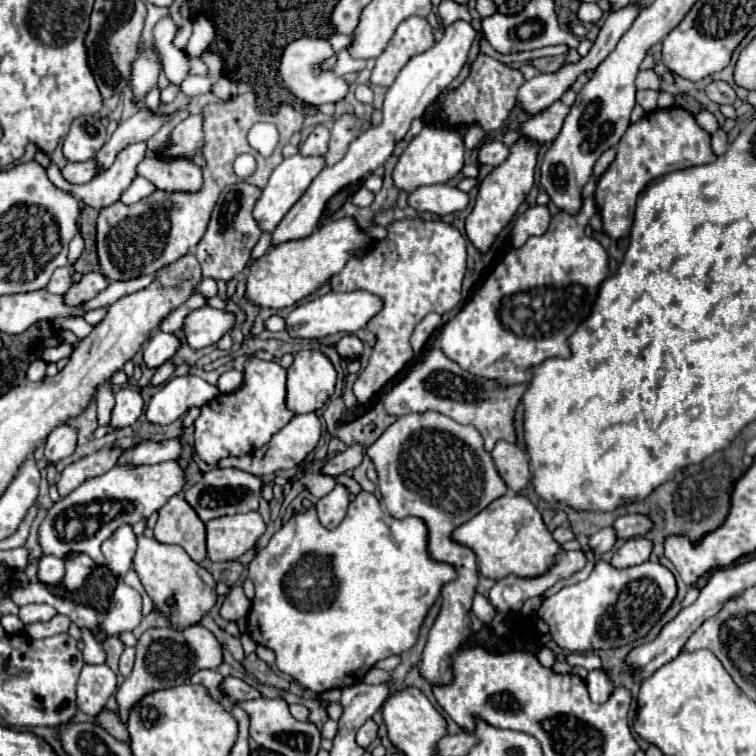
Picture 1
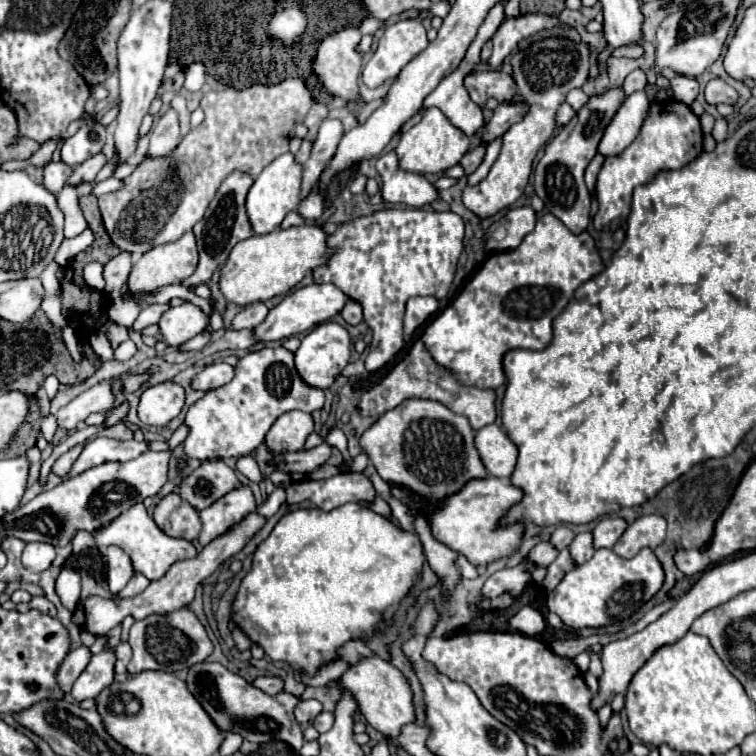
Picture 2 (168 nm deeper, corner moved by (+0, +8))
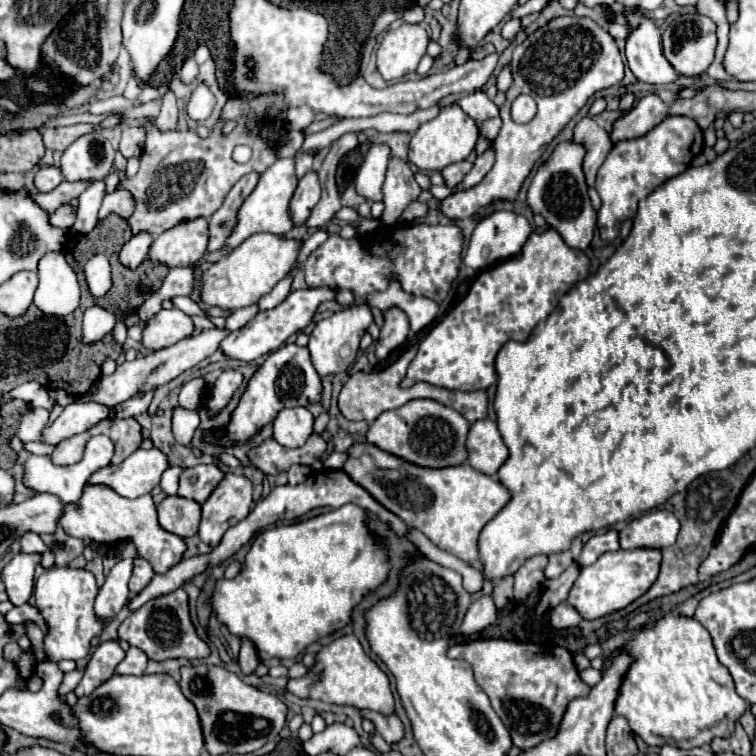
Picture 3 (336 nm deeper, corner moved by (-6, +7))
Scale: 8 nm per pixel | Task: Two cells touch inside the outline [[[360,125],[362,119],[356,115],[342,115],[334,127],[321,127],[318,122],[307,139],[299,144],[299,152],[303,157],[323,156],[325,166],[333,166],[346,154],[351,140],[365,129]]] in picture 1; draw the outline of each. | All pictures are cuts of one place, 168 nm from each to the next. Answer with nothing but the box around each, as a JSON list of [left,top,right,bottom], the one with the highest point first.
[[323,115,365,166],[299,122,330,157]]

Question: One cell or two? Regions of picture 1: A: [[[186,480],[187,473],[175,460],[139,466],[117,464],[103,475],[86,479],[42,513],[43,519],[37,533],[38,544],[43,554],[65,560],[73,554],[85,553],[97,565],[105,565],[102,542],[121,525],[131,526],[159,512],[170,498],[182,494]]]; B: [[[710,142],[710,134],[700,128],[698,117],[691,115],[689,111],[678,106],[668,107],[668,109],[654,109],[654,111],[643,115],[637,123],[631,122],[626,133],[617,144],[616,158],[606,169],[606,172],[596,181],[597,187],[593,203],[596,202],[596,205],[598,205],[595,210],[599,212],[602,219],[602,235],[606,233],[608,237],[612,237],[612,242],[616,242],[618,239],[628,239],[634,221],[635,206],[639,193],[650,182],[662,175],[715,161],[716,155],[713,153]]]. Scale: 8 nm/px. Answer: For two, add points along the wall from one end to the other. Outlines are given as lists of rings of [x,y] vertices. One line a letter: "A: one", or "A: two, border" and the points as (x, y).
A: one
B: one

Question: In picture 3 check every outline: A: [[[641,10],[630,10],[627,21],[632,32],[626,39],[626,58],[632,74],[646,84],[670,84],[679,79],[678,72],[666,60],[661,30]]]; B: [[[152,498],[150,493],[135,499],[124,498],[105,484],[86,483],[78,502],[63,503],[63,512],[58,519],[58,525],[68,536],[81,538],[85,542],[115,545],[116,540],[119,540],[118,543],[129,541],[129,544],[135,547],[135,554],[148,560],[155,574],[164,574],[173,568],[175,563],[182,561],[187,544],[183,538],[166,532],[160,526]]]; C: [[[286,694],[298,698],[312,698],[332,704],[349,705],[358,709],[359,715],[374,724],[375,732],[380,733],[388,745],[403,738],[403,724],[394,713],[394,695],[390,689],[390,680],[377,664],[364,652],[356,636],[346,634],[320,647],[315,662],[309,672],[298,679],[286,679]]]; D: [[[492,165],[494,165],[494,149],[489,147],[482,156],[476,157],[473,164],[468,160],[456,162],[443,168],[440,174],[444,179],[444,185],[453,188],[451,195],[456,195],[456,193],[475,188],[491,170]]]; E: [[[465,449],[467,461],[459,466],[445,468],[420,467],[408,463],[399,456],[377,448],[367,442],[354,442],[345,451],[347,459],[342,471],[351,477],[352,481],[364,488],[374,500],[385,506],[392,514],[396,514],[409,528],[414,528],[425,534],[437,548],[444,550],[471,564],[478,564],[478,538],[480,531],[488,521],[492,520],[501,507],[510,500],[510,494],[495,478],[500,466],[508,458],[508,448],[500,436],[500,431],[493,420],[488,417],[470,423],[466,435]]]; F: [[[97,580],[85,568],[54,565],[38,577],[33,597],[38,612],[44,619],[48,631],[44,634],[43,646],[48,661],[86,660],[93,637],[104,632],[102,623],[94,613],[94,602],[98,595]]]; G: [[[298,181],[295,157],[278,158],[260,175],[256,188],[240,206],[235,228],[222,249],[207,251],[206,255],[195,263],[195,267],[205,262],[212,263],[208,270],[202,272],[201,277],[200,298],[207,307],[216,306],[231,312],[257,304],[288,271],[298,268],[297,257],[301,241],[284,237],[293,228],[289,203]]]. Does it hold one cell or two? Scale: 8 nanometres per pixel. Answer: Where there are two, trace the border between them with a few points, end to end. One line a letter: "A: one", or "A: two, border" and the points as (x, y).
A: one
B: one
C: two, border (358, 709), (366, 708), (386, 714), (393, 713)
D: two, border (473, 164), (467, 174), (453, 188)
E: two, border (466, 463), (469, 463), (478, 471), (494, 476)
F: one
G: two, border (283, 236), (275, 235), (268, 231), (252, 233), (212, 263)

